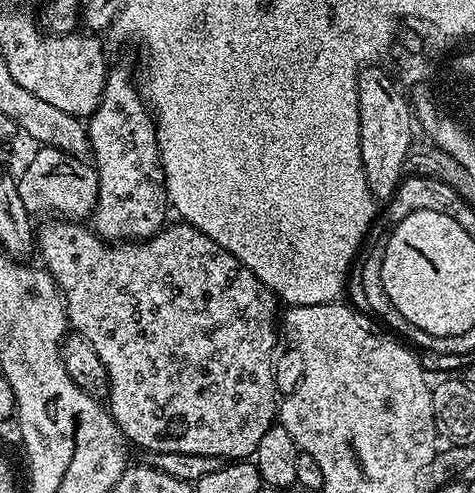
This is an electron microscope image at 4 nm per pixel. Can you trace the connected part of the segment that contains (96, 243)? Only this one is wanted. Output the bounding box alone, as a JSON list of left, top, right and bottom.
[35,216,279,460]

